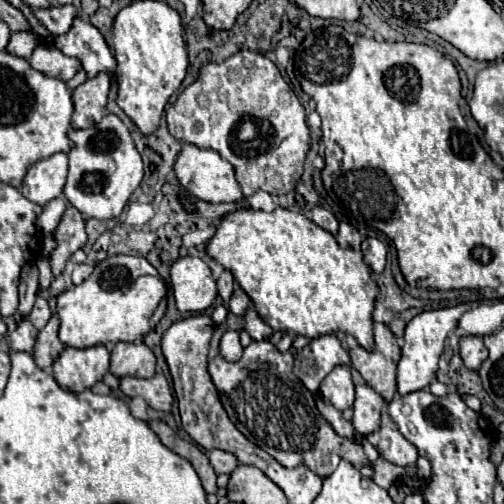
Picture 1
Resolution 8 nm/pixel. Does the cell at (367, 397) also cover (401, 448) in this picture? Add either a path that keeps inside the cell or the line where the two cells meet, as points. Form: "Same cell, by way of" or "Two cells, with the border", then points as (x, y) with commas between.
Two cells, with the border (366, 437), (368, 436), (368, 434), (377, 432), (380, 429), (381, 413), (385, 407)

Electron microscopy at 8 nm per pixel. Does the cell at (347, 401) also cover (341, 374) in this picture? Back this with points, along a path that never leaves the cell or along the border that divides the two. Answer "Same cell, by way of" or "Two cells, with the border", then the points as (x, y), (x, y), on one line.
Same cell, by way of (350, 388)

